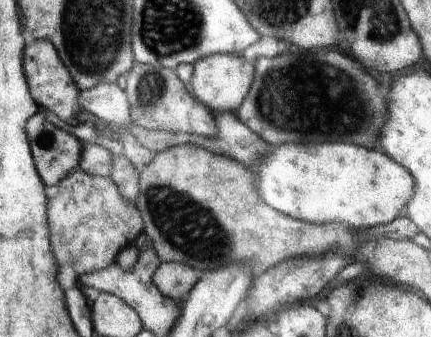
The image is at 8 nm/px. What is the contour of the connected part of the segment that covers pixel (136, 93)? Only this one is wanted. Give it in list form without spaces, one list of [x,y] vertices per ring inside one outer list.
[[[134,62],[132,71],[126,76],[126,88],[129,101],[131,121],[147,130],[164,130],[165,132],[194,134],[203,138],[218,135],[214,113],[202,102],[188,94],[186,85],[175,70],[158,64],[144,65]]]

